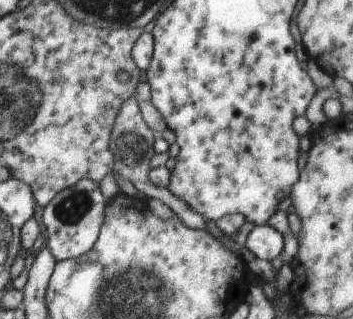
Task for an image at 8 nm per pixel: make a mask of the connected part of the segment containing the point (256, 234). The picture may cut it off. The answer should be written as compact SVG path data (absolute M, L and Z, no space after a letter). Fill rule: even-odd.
M254 226L243 244L258 258L272 262L284 247L282 233L272 226Z

